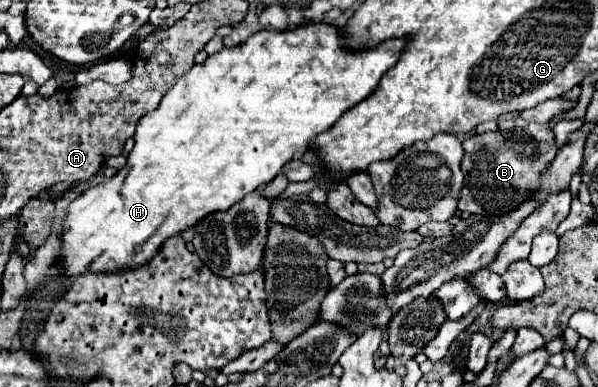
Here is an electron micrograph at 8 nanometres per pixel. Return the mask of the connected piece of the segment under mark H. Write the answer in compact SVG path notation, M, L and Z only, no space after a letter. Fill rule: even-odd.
M308 23L308 25L302 25L294 31L282 31L282 33L258 31L246 43L242 43L234 49L224 47L220 53L210 55L202 65L194 65L190 69L190 73L186 73L182 79L178 79L178 83L162 97L162 103L158 105L158 109L154 109L152 113L146 113L138 121L136 135L134 135L134 147L126 157L126 165L112 179L108 179L106 183L88 187L82 195L78 195L68 205L68 213L66 213L66 219L64 219L64 231L62 231L62 251L60 251L58 261L56 261L64 271L62 275L64 277L78 277L78 275L88 273L88 271L92 271L92 273L118 273L118 271L138 269L138 267L150 263L170 237L180 235L182 231L194 227L206 215L212 215L212 213L218 213L218 211L228 211L244 195L248 195L248 193L256 191L258 187L264 187L266 183L270 183L282 171L282 167L294 157L294 153L308 151L308 143L310 143L312 137L328 131L340 119L340 115L344 115L348 109L358 105L362 99L366 99L376 89L380 77L398 61L404 43L406 43L406 39L390 39L390 41L386 41L386 43L382 43L376 49L370 49L370 51L350 51L342 45L342 35L338 33L336 27L326 25L326 23Z

